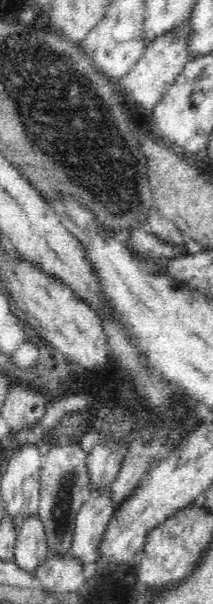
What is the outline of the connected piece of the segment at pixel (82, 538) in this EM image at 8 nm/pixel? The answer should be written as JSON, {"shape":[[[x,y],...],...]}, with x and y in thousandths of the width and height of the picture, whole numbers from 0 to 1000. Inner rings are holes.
{"shape":[[[418,810],[385,841],[357,853],[333,916],[394,935],[460,932],[469,925],[460,907],[545,846],[516,818],[493,820],[479,811]]]}

